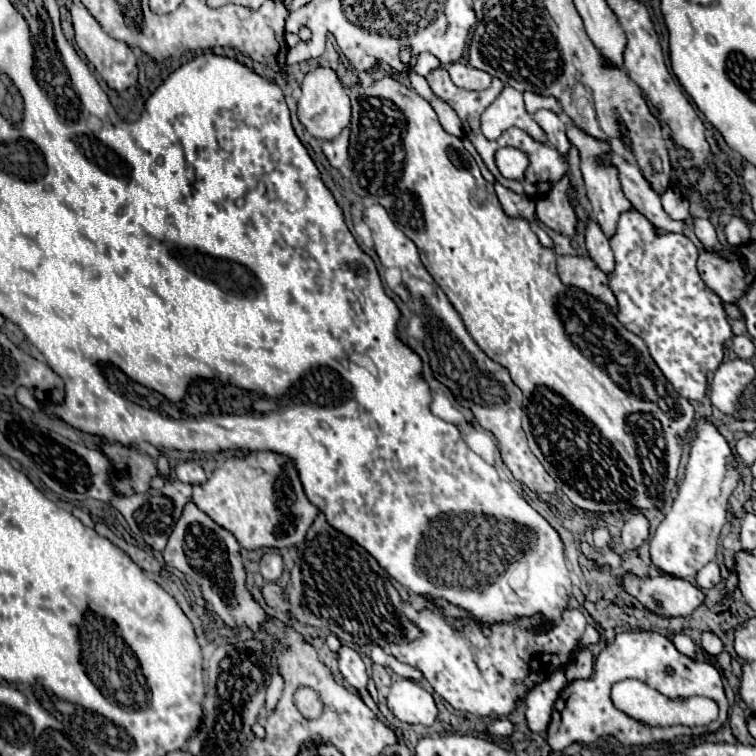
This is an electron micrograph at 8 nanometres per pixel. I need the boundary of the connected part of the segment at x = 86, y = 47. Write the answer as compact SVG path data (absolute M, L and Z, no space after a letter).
M80 1L72 3L70 13L72 13L72 23L74 23L78 47L86 53L88 61L96 67L98 75L108 83L108 87L120 93L120 91L128 89L130 85L134 85L138 81L138 59L136 59L132 47L122 43L122 41L116 41L116 39L108 37L104 33L102 25L92 17L92 13L88 13L88 9Z

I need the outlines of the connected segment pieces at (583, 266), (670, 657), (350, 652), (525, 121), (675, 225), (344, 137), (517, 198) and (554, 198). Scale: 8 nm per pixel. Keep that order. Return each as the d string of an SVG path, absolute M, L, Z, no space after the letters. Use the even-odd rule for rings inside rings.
M562 257L558 259L558 275L564 285L584 289L584 293L604 301L608 309L616 315L616 297L608 289L608 277L594 265L590 257Z
M624 631L616 635L614 643L606 645L594 661L594 675L588 681L572 681L560 693L556 701L556 715L548 725L548 745L554 751L562 751L572 743L594 743L602 735L612 735L624 745L648 745L654 741L668 741L676 735L702 735L718 731L728 719L728 701L722 687L720 671L702 659L692 659L676 651L668 637L659 633L644 631ZM622 679L640 679L646 685L654 685L660 693L668 697L690 697L702 695L716 701L720 715L706 727L650 727L628 717L626 713L614 707L610 699L610 689ZM556 717L556 723L554 723Z
M340 645L338 665L340 665L342 677L348 683L348 689L362 693L366 689L366 683L368 683L368 673L366 673L366 667L364 667L360 655L352 647Z
M506 87L498 99L481 115L481 131L488 140L497 140L504 131L516 126L527 132L534 141L548 143L544 129L532 119L524 107L522 93Z
M616 151L608 153L608 157L612 157L612 165L616 165L616 169L620 169L620 185L622 185L628 201L634 205L634 209L638 213L642 213L654 227L662 227L670 233L682 233L686 223L672 221L664 213L664 209L660 205L660 197L652 191L650 183L642 177L638 165L632 159L628 159Z
M344 129L338 139L322 143L322 151L324 151L328 163L334 169L340 169L346 163L346 157L348 157L348 129Z
M500 183L494 185L496 187L496 193L498 193L498 199L504 207L504 211L510 215L510 217L526 217L532 221L534 217L534 201L524 197L524 195L518 195L506 187L502 187Z
M560 181L558 185L554 185L554 189L544 199L536 203L536 217L552 231L574 239L578 217L574 211L568 209L570 203L568 203L564 187L566 183Z

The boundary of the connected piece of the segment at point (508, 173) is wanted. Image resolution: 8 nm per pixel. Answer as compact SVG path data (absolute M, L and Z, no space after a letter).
M504 147L496 151L496 165L498 171L506 177L506 179L514 179L514 181L522 181L524 173L528 169L528 155L520 149L512 149L512 147Z

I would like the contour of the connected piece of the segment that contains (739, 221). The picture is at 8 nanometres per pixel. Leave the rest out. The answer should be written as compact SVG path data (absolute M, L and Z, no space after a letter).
M734 215L732 221L724 227L724 235L728 245L734 245L734 247L744 245L750 239L749 224L742 215Z

